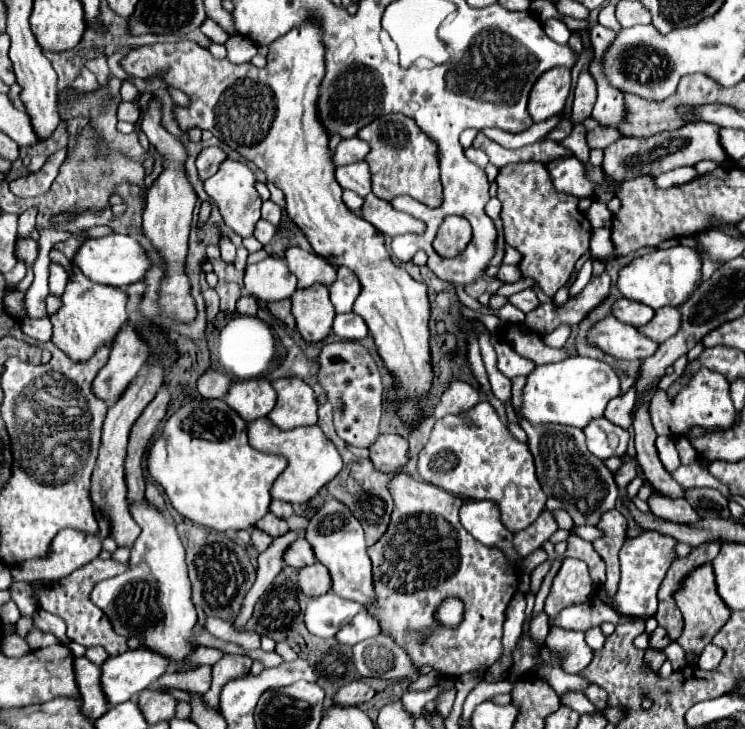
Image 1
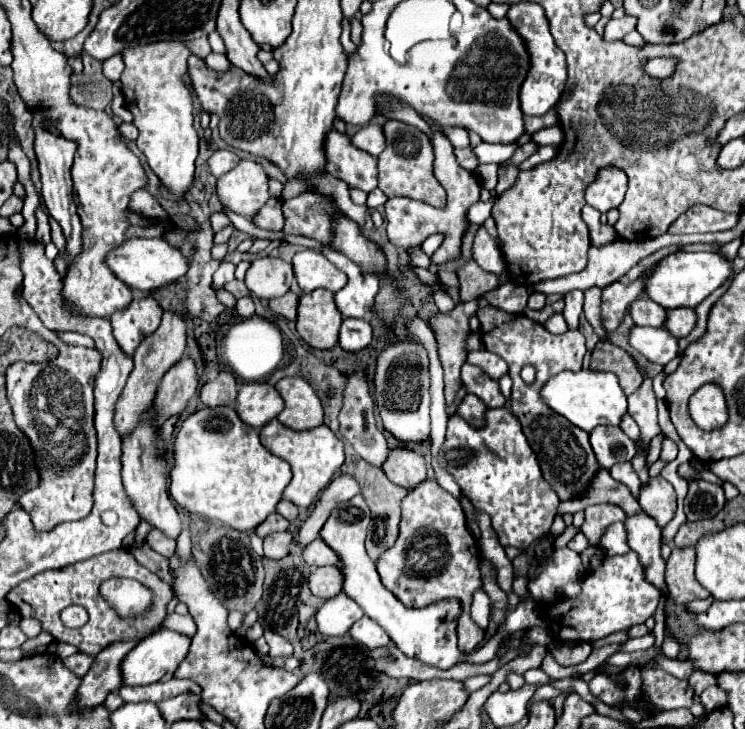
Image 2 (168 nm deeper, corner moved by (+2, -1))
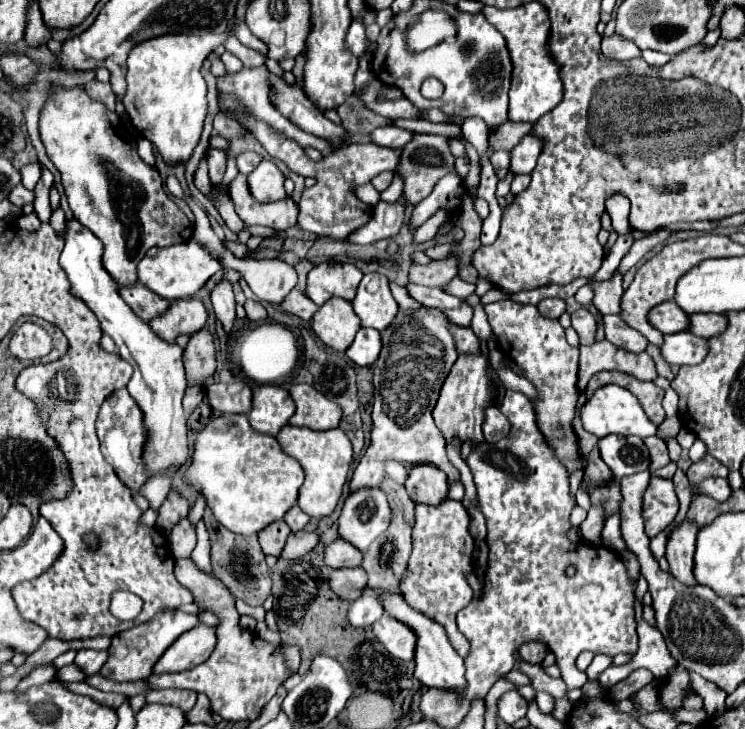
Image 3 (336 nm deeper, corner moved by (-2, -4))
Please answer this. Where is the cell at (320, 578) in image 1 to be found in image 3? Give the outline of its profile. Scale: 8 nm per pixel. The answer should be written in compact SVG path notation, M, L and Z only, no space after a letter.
M354 567L354 569L338 569L330 573L330 589L346 601L352 601L356 597L360 597L362 589L368 585L366 579L366 571L362 567Z

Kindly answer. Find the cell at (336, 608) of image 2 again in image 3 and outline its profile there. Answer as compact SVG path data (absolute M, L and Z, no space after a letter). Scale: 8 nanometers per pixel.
M364 593L350 603L346 621L352 627L366 627L366 625L372 625L376 619L380 619L382 615L384 615L384 609L380 607L378 599L372 593Z

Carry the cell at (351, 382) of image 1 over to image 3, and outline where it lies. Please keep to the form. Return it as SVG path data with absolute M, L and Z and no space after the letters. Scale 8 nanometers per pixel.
M388 461L386 463L386 475L390 477L390 479L394 479L396 483L404 483L404 479L406 479L406 473L408 473L408 467L406 465L402 465L402 463L396 463L396 461Z

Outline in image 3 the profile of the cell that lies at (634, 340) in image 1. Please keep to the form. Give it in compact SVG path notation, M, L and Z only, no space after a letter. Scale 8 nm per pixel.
M680 331L672 335L664 335L660 345L660 353L670 365L696 365L708 353L706 339L692 335L690 331Z

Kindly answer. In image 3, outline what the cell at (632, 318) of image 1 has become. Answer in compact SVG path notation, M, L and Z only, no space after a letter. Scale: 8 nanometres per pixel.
M666 301L648 311L648 323L660 333L678 333L688 329L688 315L674 301Z

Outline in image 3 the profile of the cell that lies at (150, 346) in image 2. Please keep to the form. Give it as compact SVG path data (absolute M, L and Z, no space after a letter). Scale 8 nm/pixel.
M180 299L170 303L168 311L152 319L152 331L166 343L176 343L180 335L194 335L206 325L206 309L198 299Z

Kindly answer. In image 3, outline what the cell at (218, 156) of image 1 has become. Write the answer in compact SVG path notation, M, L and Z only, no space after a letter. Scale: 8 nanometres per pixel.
M246 151L246 153L242 153L242 155L236 157L236 165L238 165L238 171L242 175L252 173L260 161L262 161L262 157L258 153L252 153L252 151Z

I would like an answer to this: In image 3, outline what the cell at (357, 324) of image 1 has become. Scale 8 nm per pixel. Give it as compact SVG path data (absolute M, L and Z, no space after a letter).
M360 327L352 345L346 349L346 355L356 363L356 365L374 365L378 359L378 353L382 349L380 333L370 327Z

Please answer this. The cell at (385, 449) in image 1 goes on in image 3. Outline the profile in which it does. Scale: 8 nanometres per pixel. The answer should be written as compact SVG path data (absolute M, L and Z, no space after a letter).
M414 465L406 477L406 491L416 503L436 505L446 499L448 477L434 465Z

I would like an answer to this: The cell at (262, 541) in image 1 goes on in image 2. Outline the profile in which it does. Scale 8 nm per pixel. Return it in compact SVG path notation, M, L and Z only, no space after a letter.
M276 532L264 538L264 554L266 558L280 560L290 554L290 548L294 544L294 534L292 532Z

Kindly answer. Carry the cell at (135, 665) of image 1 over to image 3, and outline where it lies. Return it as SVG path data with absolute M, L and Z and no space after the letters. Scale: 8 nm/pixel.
M196 625L194 629L180 635L156 661L154 675L162 673L182 673L188 671L202 661L206 661L212 653L212 647L216 645L216 633L214 627Z

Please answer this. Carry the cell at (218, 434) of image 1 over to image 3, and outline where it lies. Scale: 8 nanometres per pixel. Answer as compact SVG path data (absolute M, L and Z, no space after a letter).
M220 415L220 417L210 419L196 433L192 463L184 473L184 481L196 487L204 495L218 523L222 523L224 527L240 535L254 535L262 531L264 527L268 527L272 521L282 519L284 513L296 503L298 489L304 481L304 471L296 459L288 457L280 449L278 441L272 435L254 431L246 415Z

